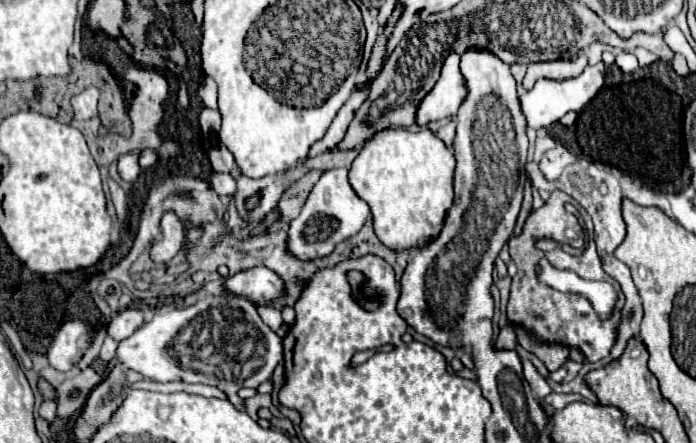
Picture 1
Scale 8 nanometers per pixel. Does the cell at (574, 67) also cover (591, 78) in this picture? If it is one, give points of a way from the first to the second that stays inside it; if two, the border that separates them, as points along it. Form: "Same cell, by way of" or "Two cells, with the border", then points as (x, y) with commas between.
Two cells, with the border (527, 91), (532, 90), (537, 80), (543, 78), (556, 81), (573, 79), (580, 76), (588, 65)

